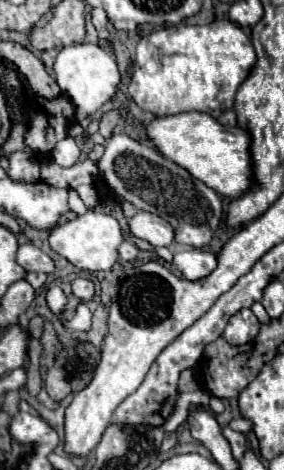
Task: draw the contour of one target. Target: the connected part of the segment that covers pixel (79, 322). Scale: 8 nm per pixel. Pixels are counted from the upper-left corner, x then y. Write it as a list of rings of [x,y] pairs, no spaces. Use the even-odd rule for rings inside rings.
[[[84,302],[78,304],[76,308],[76,314],[72,320],[70,320],[70,328],[74,330],[89,330],[91,328],[92,313],[88,306]]]

